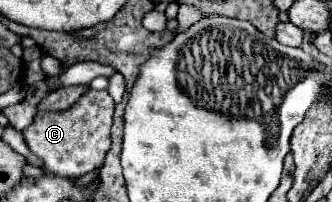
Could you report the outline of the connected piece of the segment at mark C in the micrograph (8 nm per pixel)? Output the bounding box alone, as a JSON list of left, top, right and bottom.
[23,90,115,178]

